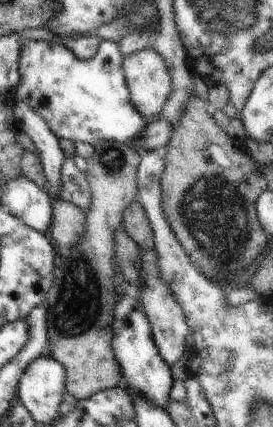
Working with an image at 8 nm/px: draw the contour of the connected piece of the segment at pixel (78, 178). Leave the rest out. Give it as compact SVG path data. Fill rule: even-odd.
M65 158L65 163L61 168L61 184L63 193L81 208L83 215L87 214L91 206L91 190L86 180L86 174L76 166L74 158Z

